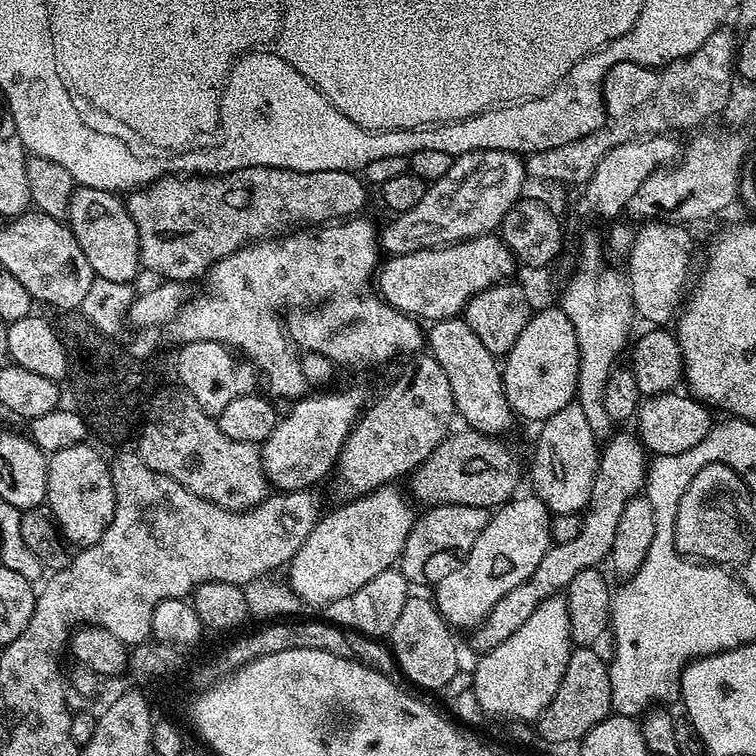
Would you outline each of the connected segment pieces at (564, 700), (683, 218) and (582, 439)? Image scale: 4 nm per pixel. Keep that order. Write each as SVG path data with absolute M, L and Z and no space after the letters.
M573 647L566 674L562 674L562 686L558 686L558 694L554 694L550 706L538 721L539 735L547 739L549 745L575 745L584 739L588 731L614 712L608 664L605 657L603 660L596 651L595 647Z
M728 130L732 132L704 132L701 136L696 136L692 141L689 142L688 148L683 149L682 155L673 163L671 166L661 166L656 169L656 171L651 172L646 179L642 182L642 186L638 186L638 190L634 190L634 198L630 198L628 207L626 209L627 215L632 216L644 216L640 218L655 218L660 222L667 222L669 224L678 224L681 226L692 226L695 220L708 220L711 216L716 216L719 214L723 208L728 208L732 203L736 204L739 194L740 194L740 180L742 177L742 171L740 167L744 164L744 151L747 150L748 144L739 136L739 131Z
M578 403L567 404L539 425L536 458L532 462L531 491L552 514L580 514L590 502L594 478L600 465L601 449L594 430L586 422L586 414Z

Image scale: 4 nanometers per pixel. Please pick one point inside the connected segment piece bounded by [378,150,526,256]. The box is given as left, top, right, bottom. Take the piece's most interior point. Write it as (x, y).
(473, 197)

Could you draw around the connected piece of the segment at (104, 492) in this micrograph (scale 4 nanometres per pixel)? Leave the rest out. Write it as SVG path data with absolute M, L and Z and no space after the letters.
M91 443L75 444L66 450L58 450L48 456L48 499L52 519L59 527L63 538L69 545L87 546L98 542L114 514L116 499L114 498L114 482L112 469L107 459L103 460L90 446Z

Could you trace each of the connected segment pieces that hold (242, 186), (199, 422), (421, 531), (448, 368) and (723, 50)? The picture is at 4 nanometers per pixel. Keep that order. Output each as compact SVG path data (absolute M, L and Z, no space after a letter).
M254 166L227 172L221 176L201 175L199 178L161 178L153 181L143 190L129 191L126 196L128 213L134 218L134 226L138 226L138 242L140 243L140 263L145 269L157 272L160 278L168 282L189 282L198 276L203 277L209 268L213 268L218 261L234 254L246 244L255 244L257 240L266 240L288 234L291 228L300 228L303 224L311 226L323 226L341 220L350 220L361 215L360 212L368 204L368 192L365 181L355 172L343 172L342 170L314 170L313 172L299 172L298 170L286 170L285 168L271 168L270 166Z
M179 386L164 388L153 395L138 428L140 445L138 451L142 462L150 466L150 470L158 470L158 474L166 474L174 478L186 490L214 502L231 512L242 512L246 508L254 508L256 505L268 499L270 485L268 475L264 473L264 463L260 461L260 448L255 444L246 442L234 442L234 438L226 438L222 430L216 425L215 419L194 402L189 392Z
M437 504L421 511L416 518L416 524L406 538L406 546L398 561L398 570L410 582L416 582L424 576L424 567L435 558L439 552L467 553L474 546L478 534L486 530L486 522L490 515L489 509L478 506L458 506L457 504Z
M462 318L435 321L427 329L426 344L438 366L442 366L446 378L450 378L450 390L454 394L459 419L464 419L469 429L485 432L487 436L504 434L514 421L514 413L504 393L504 378L498 357L482 346L478 334L474 334Z
M721 26L698 50L679 60L671 60L659 67L645 67L643 64L619 64L606 74L603 88L603 103L610 113L610 128L617 132L620 138L643 138L653 134L676 134L679 128L692 128L711 116L719 117L730 98L730 86L734 69L737 67L738 36Z

